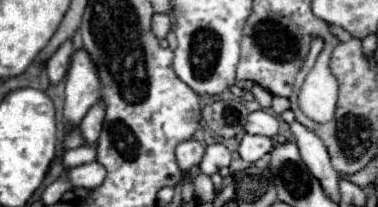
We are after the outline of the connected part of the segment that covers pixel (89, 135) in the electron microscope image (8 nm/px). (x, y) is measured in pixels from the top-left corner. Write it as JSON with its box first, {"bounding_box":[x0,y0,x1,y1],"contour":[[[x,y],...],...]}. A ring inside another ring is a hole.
{"bounding_box":[80,99,106,143],"contour":[[[100,99],[88,113],[86,117],[82,119],[80,123],[80,129],[82,129],[82,135],[86,139],[86,143],[96,143],[98,141],[98,135],[102,131],[102,119],[106,115],[106,103]]]}

